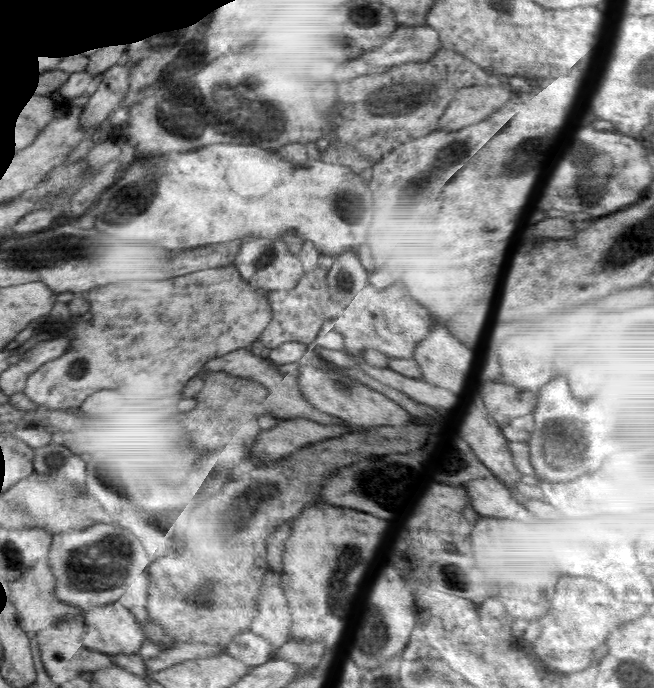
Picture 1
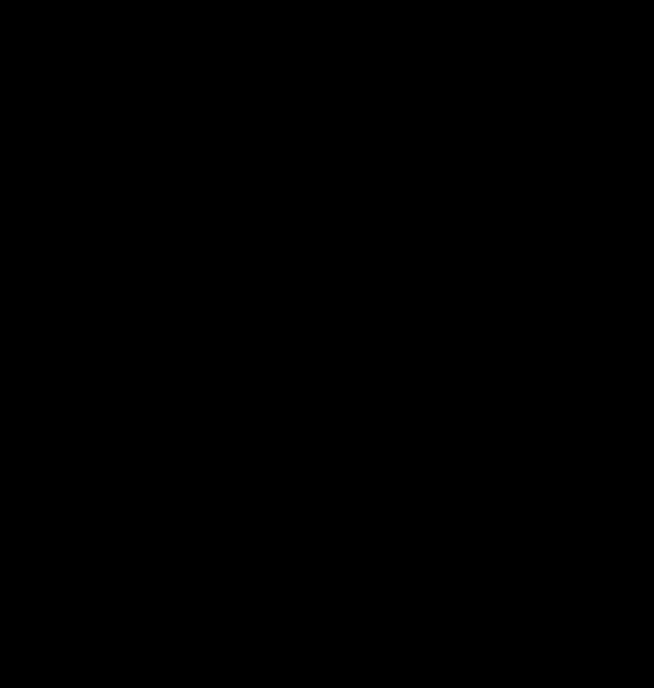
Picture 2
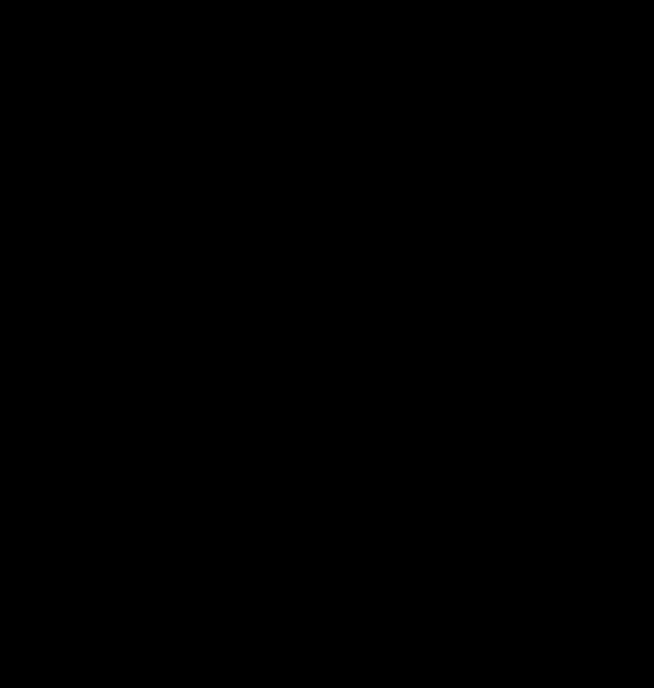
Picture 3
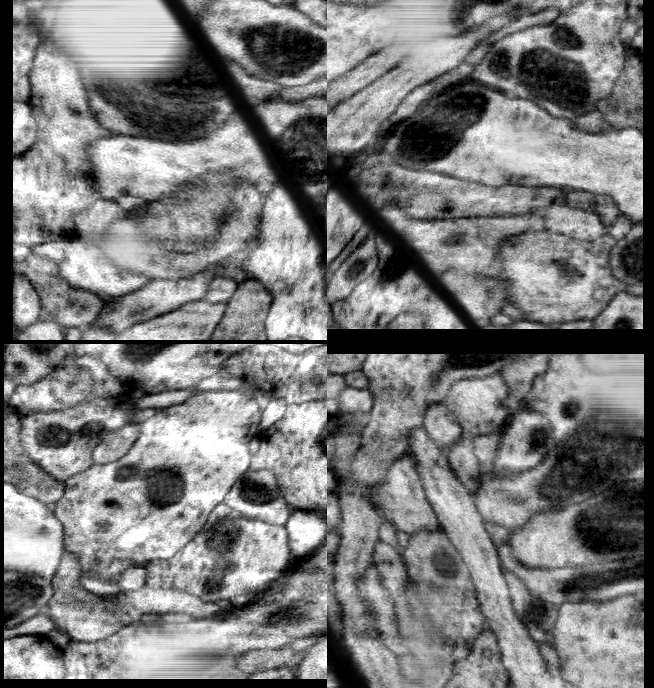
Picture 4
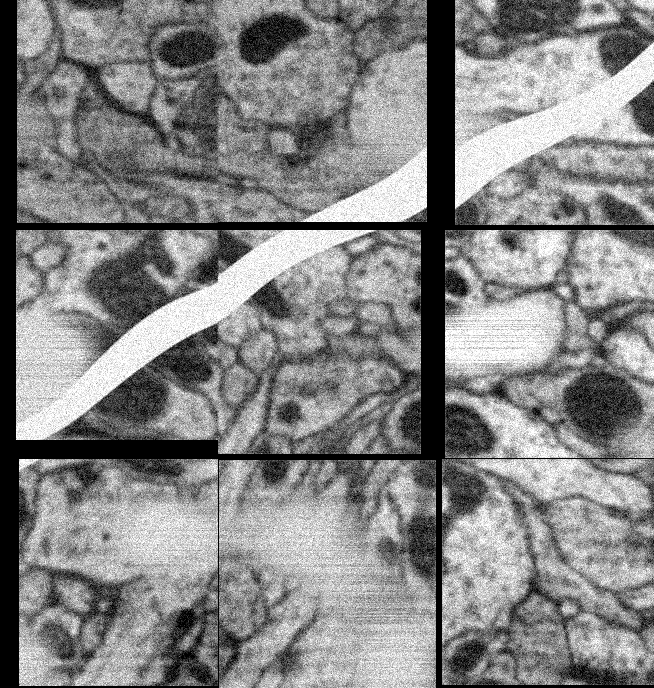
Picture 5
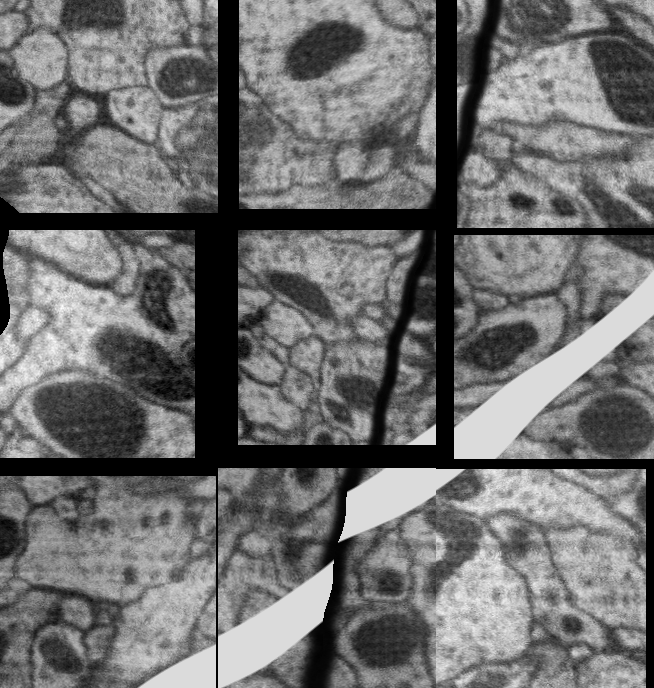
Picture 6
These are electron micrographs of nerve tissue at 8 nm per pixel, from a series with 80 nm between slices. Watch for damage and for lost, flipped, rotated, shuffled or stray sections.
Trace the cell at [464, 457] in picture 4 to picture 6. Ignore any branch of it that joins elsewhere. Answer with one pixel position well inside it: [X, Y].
[297, 388]

